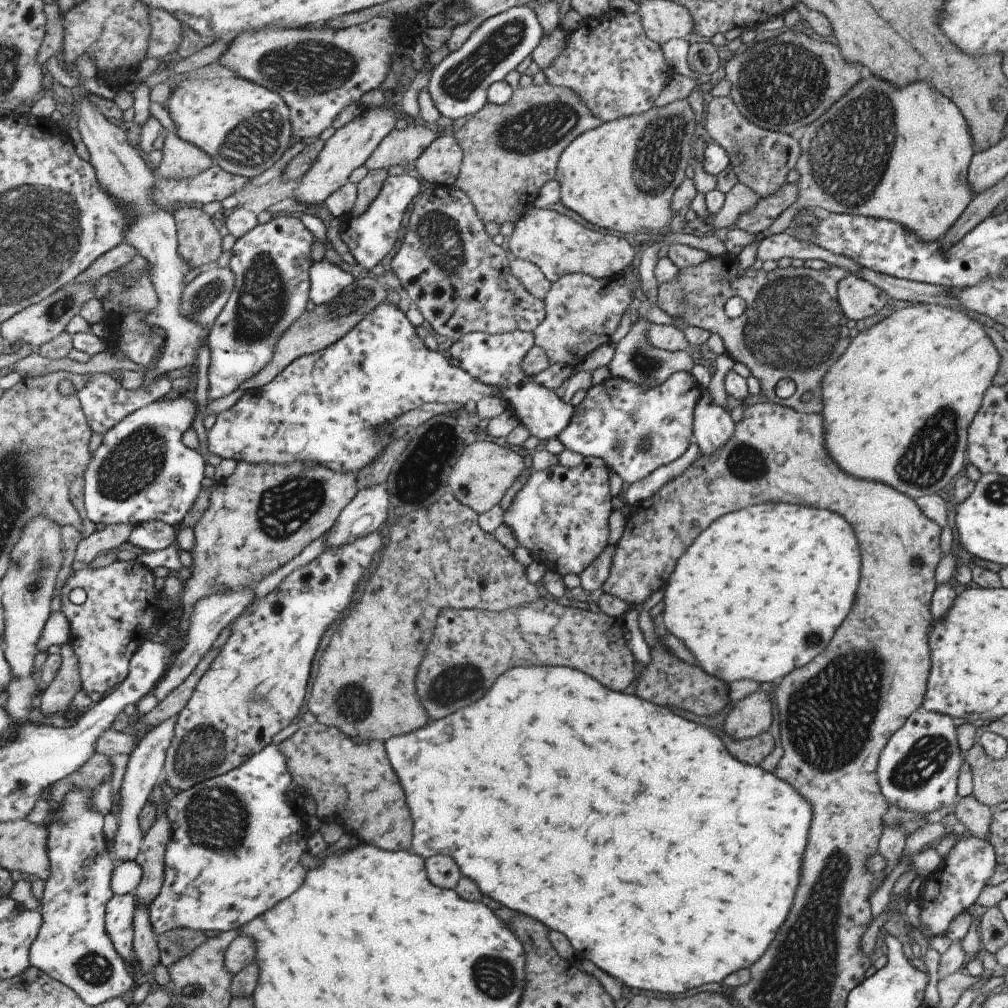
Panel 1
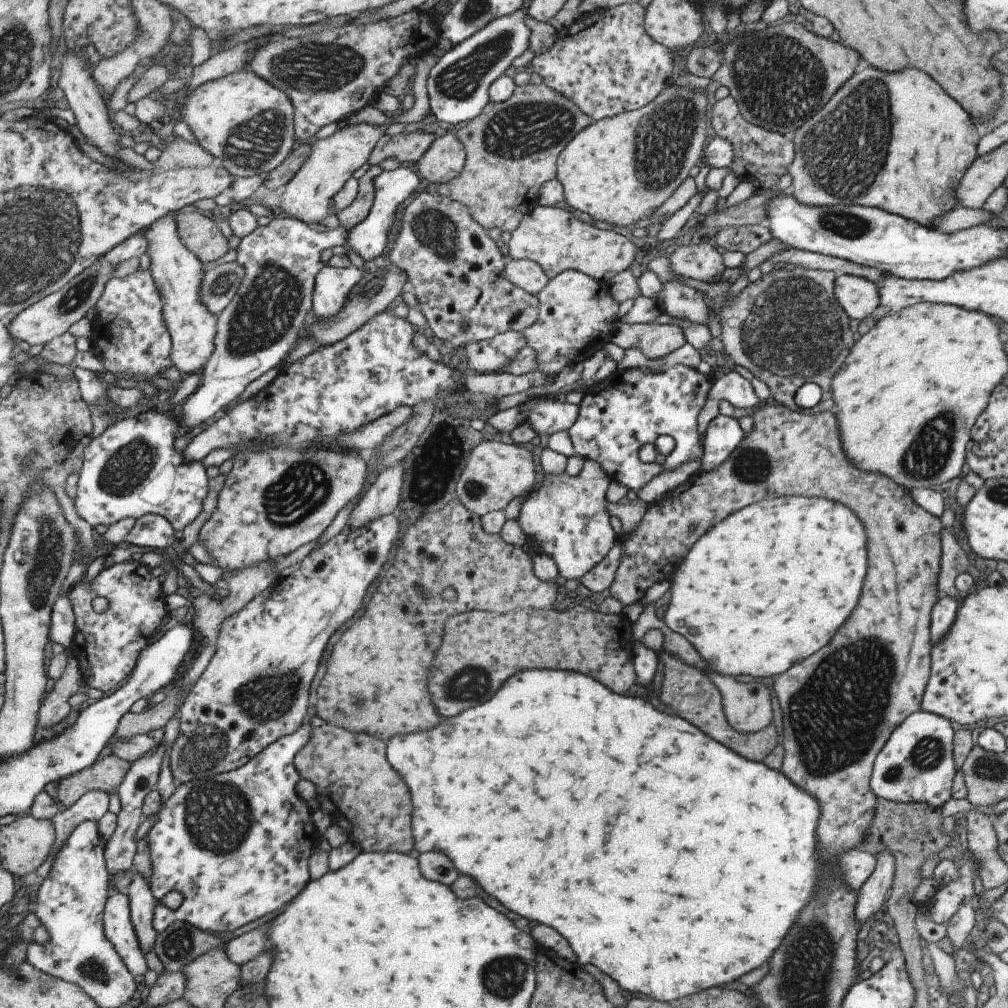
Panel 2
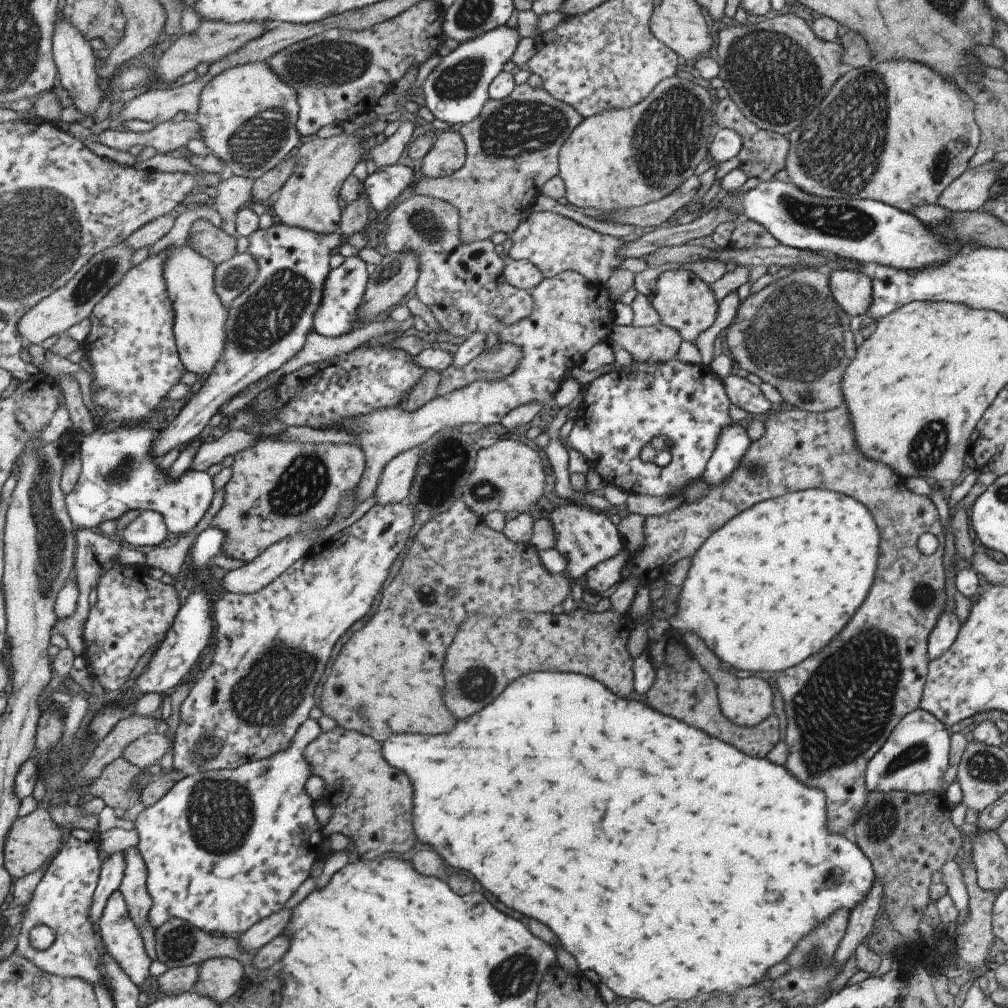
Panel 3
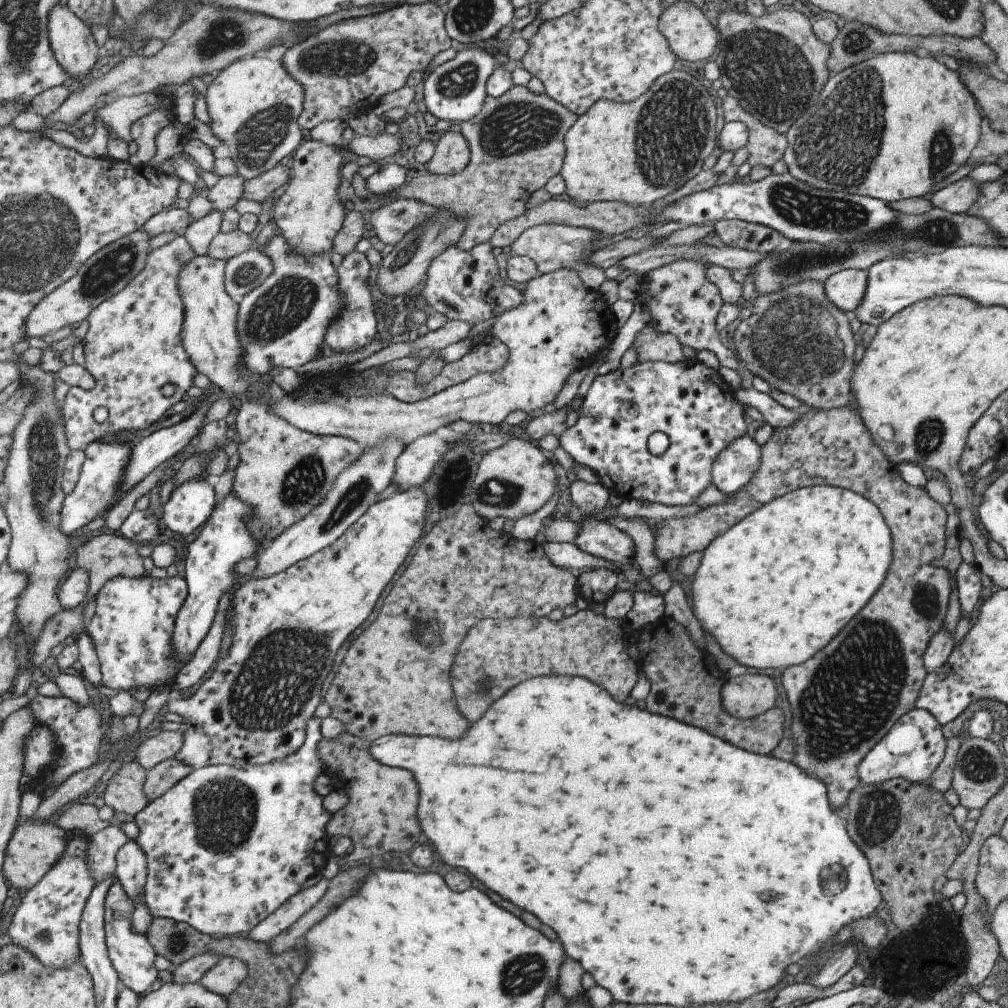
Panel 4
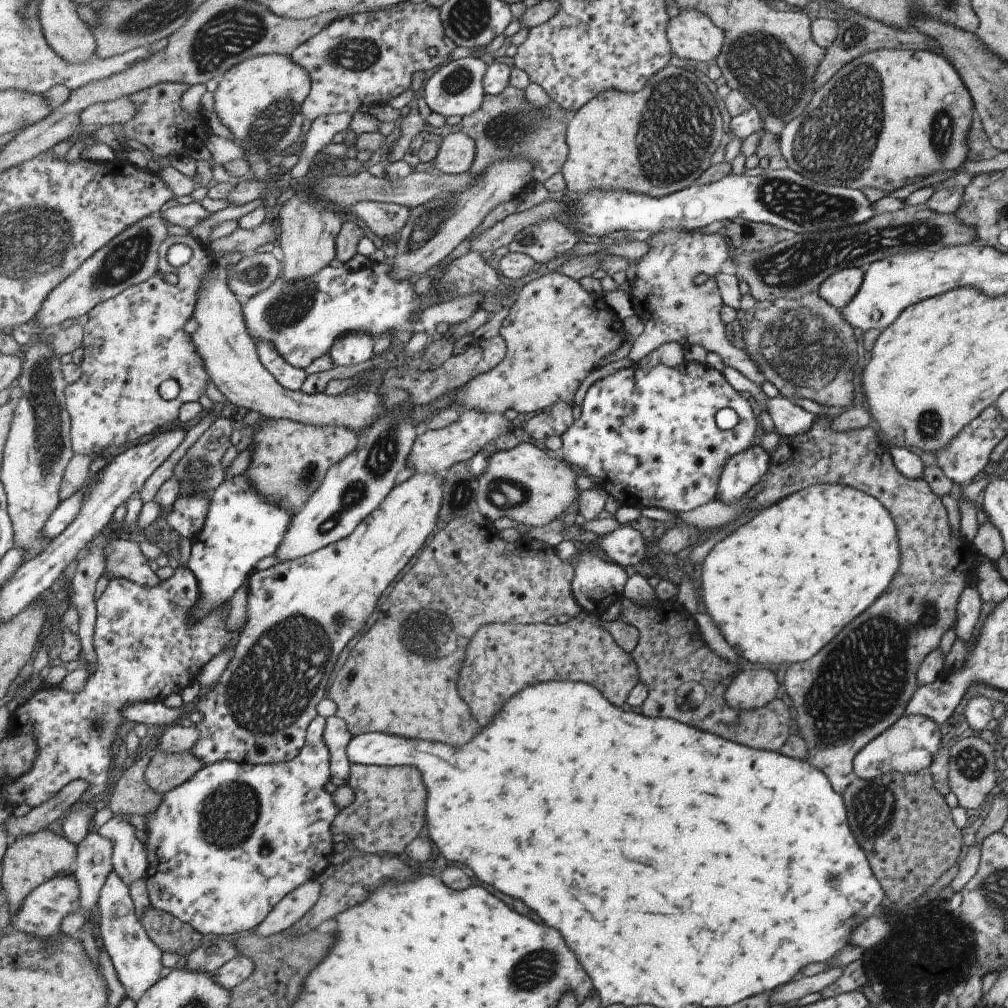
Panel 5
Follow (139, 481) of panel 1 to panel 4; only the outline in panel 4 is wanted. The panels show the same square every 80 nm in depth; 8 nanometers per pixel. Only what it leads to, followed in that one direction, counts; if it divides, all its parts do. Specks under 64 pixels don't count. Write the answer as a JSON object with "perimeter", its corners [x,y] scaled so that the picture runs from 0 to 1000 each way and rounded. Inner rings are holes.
{"perimeter":[[[136,438],[118,438],[94,438],[90,440],[83,448],[86,450],[86,456],[82,460],[82,468],[78,479],[70,490],[65,492],[61,506],[61,526],[68,531],[72,528],[86,522],[94,514],[106,510],[112,502],[116,502],[122,494],[120,480],[122,472],[126,468],[126,462],[132,452],[132,444]],[[207,475],[188,476],[178,482],[162,502],[160,512],[164,523],[185,533],[205,518],[214,498],[214,487]]]}

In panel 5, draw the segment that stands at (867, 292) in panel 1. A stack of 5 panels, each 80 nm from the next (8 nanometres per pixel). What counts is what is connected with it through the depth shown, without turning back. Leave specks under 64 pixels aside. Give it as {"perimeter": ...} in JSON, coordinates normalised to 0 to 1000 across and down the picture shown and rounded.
{"perimeter":[[[852,265],[828,270],[812,285],[812,294],[832,309],[832,306],[836,306],[836,302],[844,300],[844,296],[852,288],[855,277],[856,267]]]}

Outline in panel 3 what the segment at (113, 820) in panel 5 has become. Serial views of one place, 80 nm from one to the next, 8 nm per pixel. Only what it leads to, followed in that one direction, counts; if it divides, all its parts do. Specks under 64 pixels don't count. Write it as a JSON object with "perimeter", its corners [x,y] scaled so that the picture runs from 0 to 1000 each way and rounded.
{"perimeter":[[[137,841],[124,843],[126,852],[125,868],[119,884],[126,894],[134,917],[140,921],[149,915],[149,905],[153,891],[147,882],[147,859]]]}

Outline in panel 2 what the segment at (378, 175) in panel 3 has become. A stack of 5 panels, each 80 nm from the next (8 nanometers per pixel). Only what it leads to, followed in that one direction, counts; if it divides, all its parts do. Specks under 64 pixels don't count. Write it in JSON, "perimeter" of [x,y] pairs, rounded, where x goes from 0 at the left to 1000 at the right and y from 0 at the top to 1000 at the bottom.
{"perimeter":[[[396,165],[389,170],[380,170],[374,178],[371,197],[365,213],[355,222],[343,228],[343,243],[350,247],[350,250],[358,256],[360,260],[370,258],[382,248],[384,242],[384,232],[390,224],[390,216],[398,200],[416,185],[416,175],[405,165]]]}

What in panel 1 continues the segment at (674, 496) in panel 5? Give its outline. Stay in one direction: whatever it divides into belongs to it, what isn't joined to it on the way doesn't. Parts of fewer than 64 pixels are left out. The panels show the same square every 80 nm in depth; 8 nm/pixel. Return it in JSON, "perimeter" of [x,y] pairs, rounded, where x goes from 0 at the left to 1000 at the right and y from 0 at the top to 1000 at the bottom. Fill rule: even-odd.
{"perimeter":[[[672,368],[659,377],[651,378],[650,383],[635,386],[626,378],[606,373],[592,382],[585,383],[576,399],[568,404],[563,423],[553,430],[553,437],[561,445],[576,450],[577,453],[595,454],[604,466],[613,470],[622,480],[636,476],[652,462],[670,456],[682,446],[687,437],[688,404],[696,390],[693,382],[681,369]],[[608,438],[616,438],[616,444],[608,446]]]}

